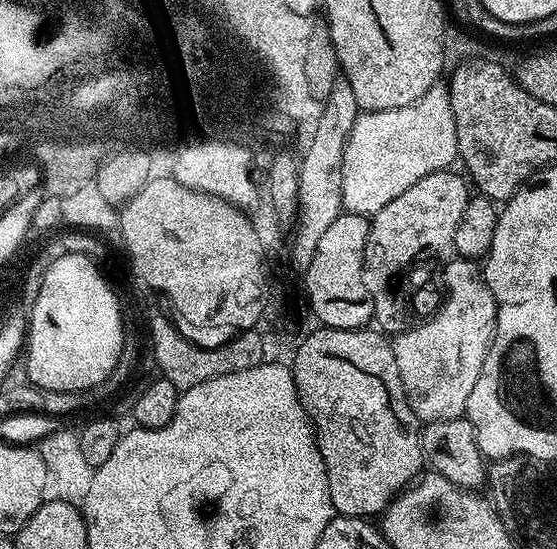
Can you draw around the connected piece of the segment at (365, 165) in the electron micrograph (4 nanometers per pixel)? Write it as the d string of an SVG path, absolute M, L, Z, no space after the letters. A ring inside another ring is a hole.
M435 85L423 97L403 108L360 111L344 146L342 209L372 217L423 176L451 163L452 114L449 92Z

